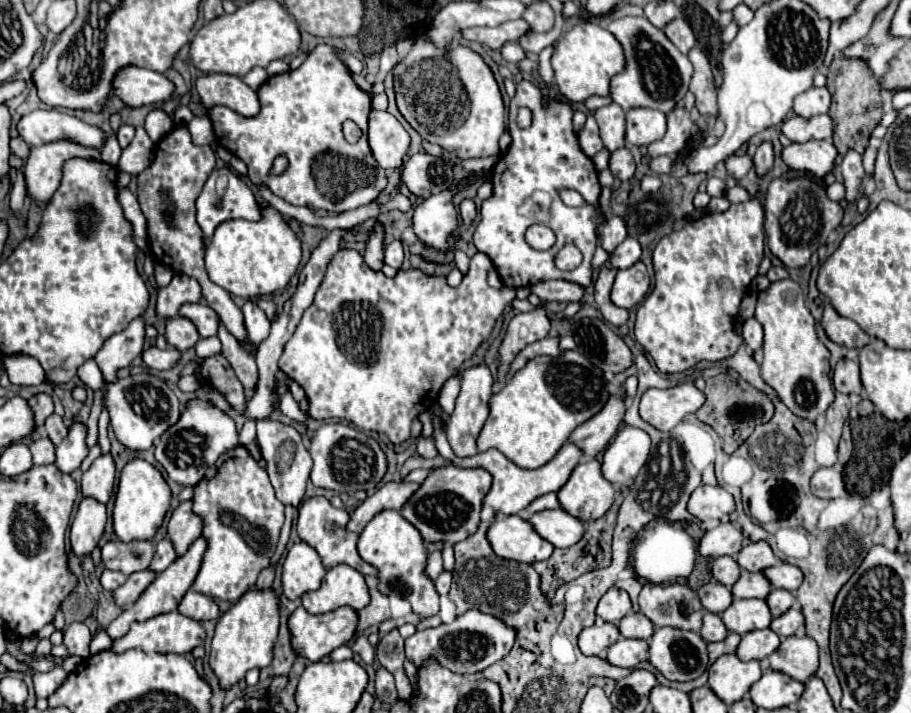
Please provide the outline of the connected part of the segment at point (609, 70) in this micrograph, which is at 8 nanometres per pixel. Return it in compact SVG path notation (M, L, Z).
M579 22L569 32L565 32L555 42L555 52L551 58L559 92L571 104L585 102L589 96L595 94L607 96L609 80L623 70L623 62L623 48L619 46L619 42L615 42L615 36L593 22Z

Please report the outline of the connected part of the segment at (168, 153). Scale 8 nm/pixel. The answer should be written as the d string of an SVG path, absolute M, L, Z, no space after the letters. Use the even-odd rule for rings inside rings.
M177 126L163 142L157 144L155 160L153 164L143 170L143 174L137 176L139 182L139 204L147 218L147 234L153 256L171 266L175 272L187 274L191 278L197 278L201 284L203 298L207 300L207 306L213 308L227 330L239 340L245 340L245 326L243 326L243 314L237 308L237 304L231 300L231 294L209 280L203 264L205 254L205 242L203 232L199 230L195 222L195 200L201 194L203 184L207 182L211 170L215 168L215 154L209 146L197 146L191 142L191 134L185 126Z

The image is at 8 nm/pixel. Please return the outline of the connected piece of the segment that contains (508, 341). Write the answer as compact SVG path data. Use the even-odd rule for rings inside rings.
M543 306L533 312L513 316L507 326L507 334L497 352L497 358L499 358L497 382L503 384L507 380L509 364L527 344L543 340L547 334L549 334L549 318L547 318Z

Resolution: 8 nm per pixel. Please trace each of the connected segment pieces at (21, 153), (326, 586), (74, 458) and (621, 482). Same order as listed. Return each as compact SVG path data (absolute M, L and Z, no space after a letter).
M13 138L11 140L11 152L15 154L15 156L19 156L21 160L25 160L27 156L29 156L29 146L27 146L27 142L23 142L23 138Z
M337 564L325 572L321 588L305 592L301 600L311 614L325 614L341 606L361 610L369 604L369 590L361 572L347 564Z
M73 422L69 428L69 434L57 446L55 466L59 466L59 470L63 470L65 474L71 474L81 466L81 462L89 454L85 438L87 438L87 424Z
M623 426L605 448L603 476L617 488L625 486L649 458L651 438L645 430Z

